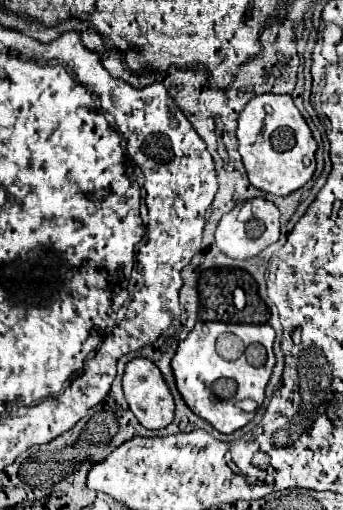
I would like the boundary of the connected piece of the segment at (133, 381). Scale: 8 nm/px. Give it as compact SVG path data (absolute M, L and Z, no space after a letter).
M148 358L130 360L126 364L126 370L124 370L122 388L124 388L124 396L126 396L130 410L134 412L134 416L138 418L138 422L144 428L152 428L152 430L166 428L174 420L176 408L174 396L172 396L170 388L166 386L162 372L158 370L158 366L152 360L148 360Z

